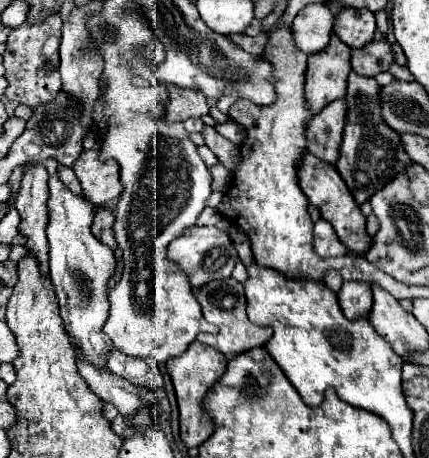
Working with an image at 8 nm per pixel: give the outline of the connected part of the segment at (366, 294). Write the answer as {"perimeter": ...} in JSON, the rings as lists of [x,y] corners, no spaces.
{"perimeter":[[[344,282],[338,292],[338,302],[346,318],[368,318],[372,310],[372,286],[368,282]]]}

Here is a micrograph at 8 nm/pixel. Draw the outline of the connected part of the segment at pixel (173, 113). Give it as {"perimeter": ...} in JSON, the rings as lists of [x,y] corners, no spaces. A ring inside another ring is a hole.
{"perimeter":[[[168,84],[166,90],[168,90],[166,120],[182,122],[186,118],[202,118],[204,114],[210,112],[210,106],[206,98],[200,94],[200,90],[180,88],[174,84]]]}

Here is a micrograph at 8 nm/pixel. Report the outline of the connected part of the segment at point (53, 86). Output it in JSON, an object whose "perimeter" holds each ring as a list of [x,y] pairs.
{"perimeter":[[[56,12],[56,14],[50,14],[46,20],[40,20],[34,24],[22,24],[10,32],[10,38],[6,42],[8,48],[4,52],[6,78],[10,82],[4,92],[6,100],[14,100],[18,104],[26,104],[26,106],[34,108],[34,106],[54,98],[54,94],[62,88],[62,80],[60,80],[60,72],[58,72],[60,28],[62,28],[62,18]]]}

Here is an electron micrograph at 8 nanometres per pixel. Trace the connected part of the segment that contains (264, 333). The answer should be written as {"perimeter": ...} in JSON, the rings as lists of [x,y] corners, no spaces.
{"perimeter":[[[226,278],[226,280],[214,280],[214,282],[208,282],[206,286],[198,288],[198,290],[192,290],[196,300],[200,302],[202,306],[202,312],[204,312],[204,318],[210,322],[210,324],[216,324],[220,328],[220,332],[216,334],[216,350],[220,350],[222,354],[226,356],[236,356],[244,350],[248,350],[250,346],[254,344],[264,344],[268,342],[268,338],[272,336],[272,330],[270,328],[262,328],[262,326],[256,326],[248,320],[246,316],[246,298],[244,298],[244,286],[234,280],[234,278]]]}

